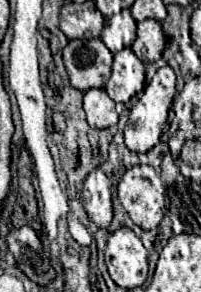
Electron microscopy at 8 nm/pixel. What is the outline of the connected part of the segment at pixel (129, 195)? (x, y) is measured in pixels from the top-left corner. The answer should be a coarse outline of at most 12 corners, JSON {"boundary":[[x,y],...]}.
{"boundary":[[132,166],[118,200],[136,226],[154,230],[166,188],[152,166]]}

